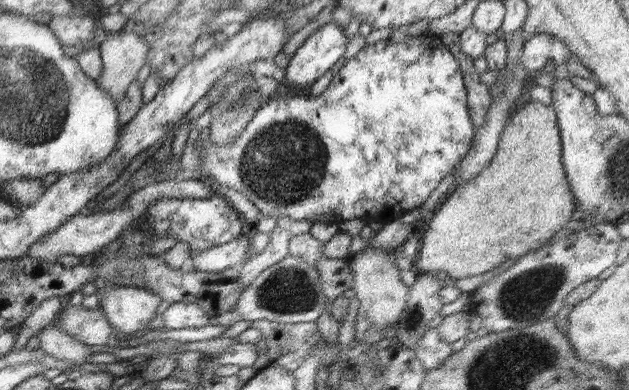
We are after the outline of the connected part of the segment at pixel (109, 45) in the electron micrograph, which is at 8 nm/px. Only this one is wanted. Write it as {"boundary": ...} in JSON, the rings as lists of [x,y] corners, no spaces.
{"boundary":[[[128,31],[101,35],[103,41],[97,47],[102,59],[102,74],[94,81],[118,102],[144,66],[148,43],[144,37]]]}

